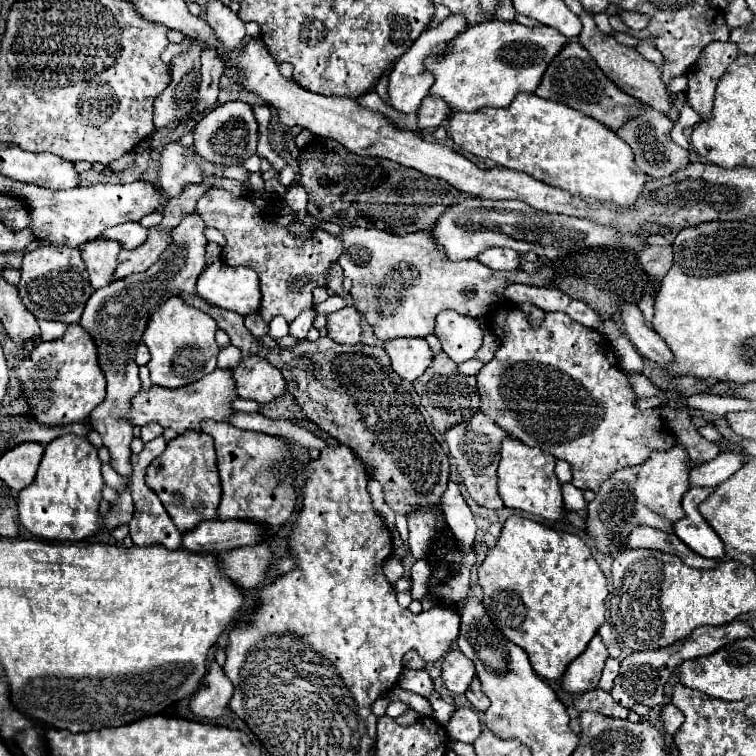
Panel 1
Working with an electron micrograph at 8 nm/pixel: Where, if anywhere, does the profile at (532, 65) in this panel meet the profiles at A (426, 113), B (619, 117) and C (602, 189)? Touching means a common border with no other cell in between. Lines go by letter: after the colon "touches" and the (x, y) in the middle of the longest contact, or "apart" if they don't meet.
A: touches (441, 100)
B: touches (548, 64)
C: touches (492, 106)

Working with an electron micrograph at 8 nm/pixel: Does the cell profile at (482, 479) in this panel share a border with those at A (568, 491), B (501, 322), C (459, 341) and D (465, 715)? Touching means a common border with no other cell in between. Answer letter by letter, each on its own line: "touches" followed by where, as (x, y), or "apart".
A: apart
B: touches (494, 421)
C: apart
D: apart

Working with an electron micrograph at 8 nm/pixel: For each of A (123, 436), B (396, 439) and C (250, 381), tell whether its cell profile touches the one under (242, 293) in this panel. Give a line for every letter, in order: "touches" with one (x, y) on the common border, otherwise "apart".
A: touches (197, 278)
B: touches (224, 308)
C: apart

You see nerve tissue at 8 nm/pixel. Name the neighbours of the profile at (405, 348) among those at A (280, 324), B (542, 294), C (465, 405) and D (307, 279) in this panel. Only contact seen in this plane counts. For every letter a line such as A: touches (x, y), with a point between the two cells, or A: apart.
A: apart
B: touches (403, 337)
C: touches (423, 371)
D: apart

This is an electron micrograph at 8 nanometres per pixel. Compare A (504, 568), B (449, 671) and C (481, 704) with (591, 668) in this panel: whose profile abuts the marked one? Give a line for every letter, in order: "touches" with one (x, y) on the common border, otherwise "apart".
A: touches (576, 656)
B: apart
C: apart

